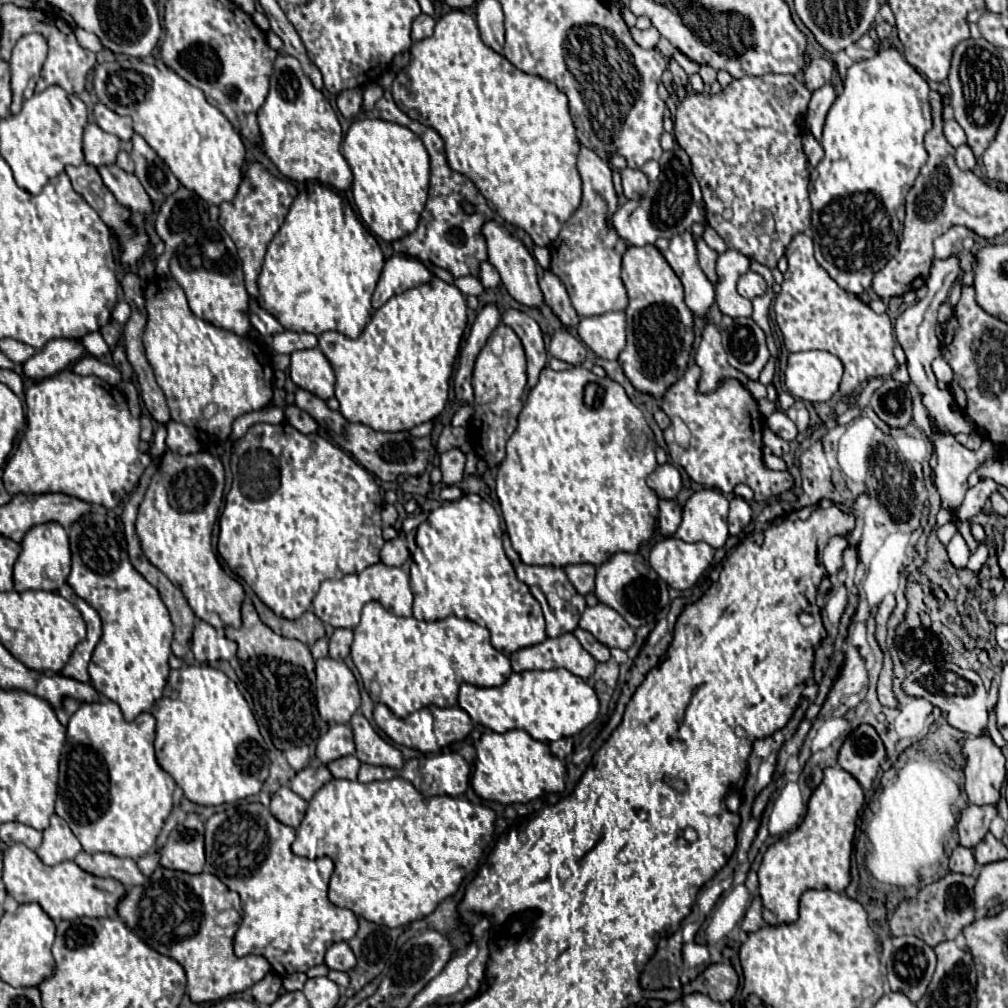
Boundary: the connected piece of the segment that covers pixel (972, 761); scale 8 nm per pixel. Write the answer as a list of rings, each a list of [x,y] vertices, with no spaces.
[[[987,733],[961,741],[965,755],[965,793],[975,805],[997,805],[1007,777],[1005,757]]]

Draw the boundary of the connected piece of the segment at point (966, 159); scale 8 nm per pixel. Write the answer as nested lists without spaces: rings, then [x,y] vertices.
[[[961,145],[957,147],[957,155],[955,155],[955,161],[959,165],[959,169],[965,169],[965,171],[973,171],[977,161],[975,161],[975,155],[973,151],[967,147],[967,145]]]

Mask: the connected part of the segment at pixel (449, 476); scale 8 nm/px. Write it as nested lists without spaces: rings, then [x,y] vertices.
[[[451,449],[441,455],[441,483],[443,485],[455,485],[463,479],[463,467],[465,467],[465,455],[459,449]]]

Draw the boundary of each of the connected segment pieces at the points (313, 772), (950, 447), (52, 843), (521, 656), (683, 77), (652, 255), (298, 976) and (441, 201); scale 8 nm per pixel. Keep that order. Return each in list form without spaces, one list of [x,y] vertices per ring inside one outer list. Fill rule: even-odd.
[[[317,765],[317,767],[307,767],[303,771],[299,771],[295,775],[295,779],[291,779],[291,789],[301,795],[303,799],[311,799],[315,795],[317,789],[321,789],[327,781],[331,781],[333,775],[329,773],[329,769],[325,765]]]
[[[933,427],[933,439],[935,439],[935,447],[937,447],[937,467],[935,467],[935,485],[941,497],[941,507],[947,509],[951,513],[951,521],[957,521],[957,511],[963,503],[965,491],[967,491],[967,477],[971,475],[971,471],[975,471],[983,461],[991,459],[995,455],[995,447],[988,440],[984,439],[979,451],[969,451],[967,447],[963,447],[961,443],[957,443],[957,439],[953,435],[941,435],[935,427]]]
[[[59,815],[51,817],[51,825],[43,831],[43,843],[37,849],[37,855],[45,865],[57,865],[67,859],[75,859],[81,851],[79,839],[69,829],[67,821]]]
[[[563,633],[561,637],[547,637],[539,645],[531,645],[519,649],[511,657],[513,671],[529,671],[529,669],[555,669],[563,667],[577,677],[589,679],[595,671],[597,661],[581,647],[573,633]]]
[[[673,57],[669,59],[669,71],[673,73],[673,83],[675,83],[677,87],[681,87],[681,85],[687,85],[687,83],[689,83],[687,73],[683,71],[683,67],[681,67]]]
[[[631,245],[623,255],[623,283],[629,295],[627,313],[627,347],[619,363],[641,393],[663,397],[665,389],[685,375],[693,349],[693,311],[683,301],[683,285],[671,265],[655,245]]]
[[[293,973],[293,975],[287,975],[283,979],[283,987],[287,991],[297,991],[297,989],[303,989],[305,981],[307,981],[307,975],[305,973]]]
[[[385,91],[385,95],[375,103],[371,115],[393,121],[399,125],[409,127],[413,133],[417,133],[427,147],[429,159],[431,159],[431,183],[429,183],[429,199],[425,203],[425,209],[419,217],[419,225],[415,233],[405,235],[403,239],[397,239],[393,243],[395,253],[413,257],[425,265],[439,265],[447,269],[453,277],[463,277],[463,275],[475,275],[475,269],[481,261],[487,259],[487,245],[485,245],[485,235],[481,233],[483,225],[491,221],[491,211],[487,209],[485,197],[477,191],[477,187],[461,173],[455,173],[449,169],[447,159],[445,159],[445,141],[435,129],[429,129],[427,125],[421,125],[415,119],[409,119],[393,101],[391,93]],[[463,203],[475,205],[475,213],[465,213]]]

